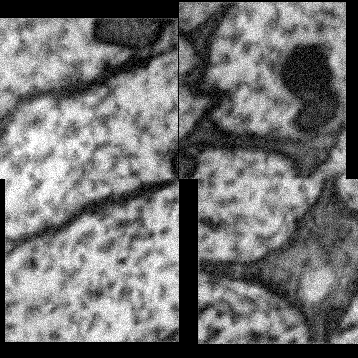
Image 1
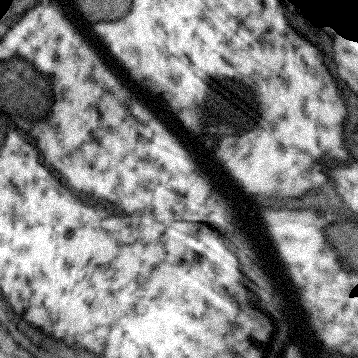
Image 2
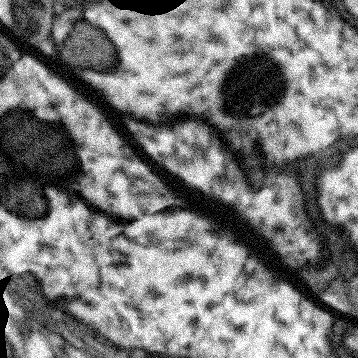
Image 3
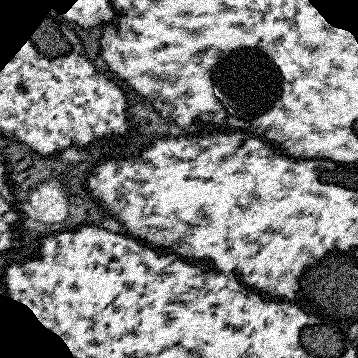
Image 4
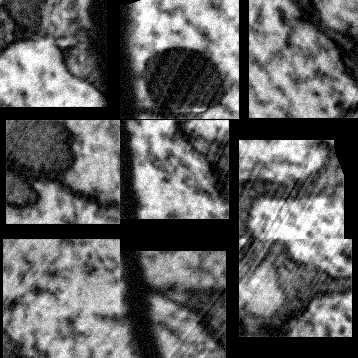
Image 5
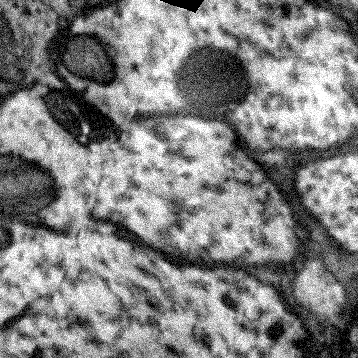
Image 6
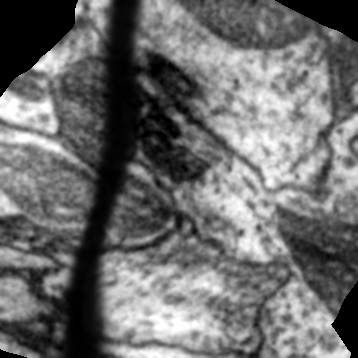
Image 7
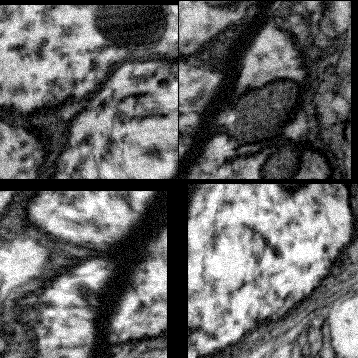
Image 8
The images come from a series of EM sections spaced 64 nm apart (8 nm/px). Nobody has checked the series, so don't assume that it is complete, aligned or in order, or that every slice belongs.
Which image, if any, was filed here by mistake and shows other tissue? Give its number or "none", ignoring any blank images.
7

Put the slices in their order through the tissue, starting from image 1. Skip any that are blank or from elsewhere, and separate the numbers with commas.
1, 2, 3, 4, 5, 6, 8

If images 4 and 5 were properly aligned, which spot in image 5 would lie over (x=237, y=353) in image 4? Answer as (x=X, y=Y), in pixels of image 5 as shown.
(x=53, y=282)

